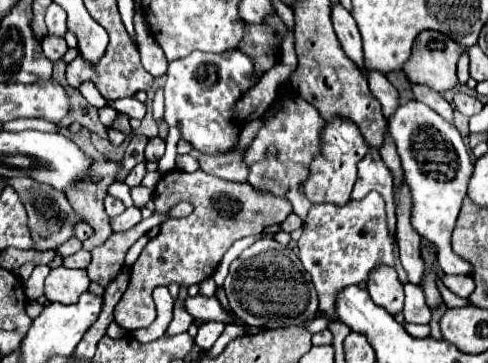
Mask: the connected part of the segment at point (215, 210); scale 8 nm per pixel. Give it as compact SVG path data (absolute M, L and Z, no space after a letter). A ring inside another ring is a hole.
M174 169L164 175L154 191L154 203L158 213L166 213L172 205L188 201L194 205L194 213L184 219L164 221L160 233L150 239L150 243L140 253L138 261L132 265L132 279L128 291L122 295L114 309L116 323L126 331L136 331L148 327L156 319L156 309L152 303L152 291L158 285L194 285L208 279L216 265L220 263L226 249L252 233L264 233L272 225L280 225L290 213L292 205L284 197L268 197L256 193L248 183L234 183L204 171L186 173Z

